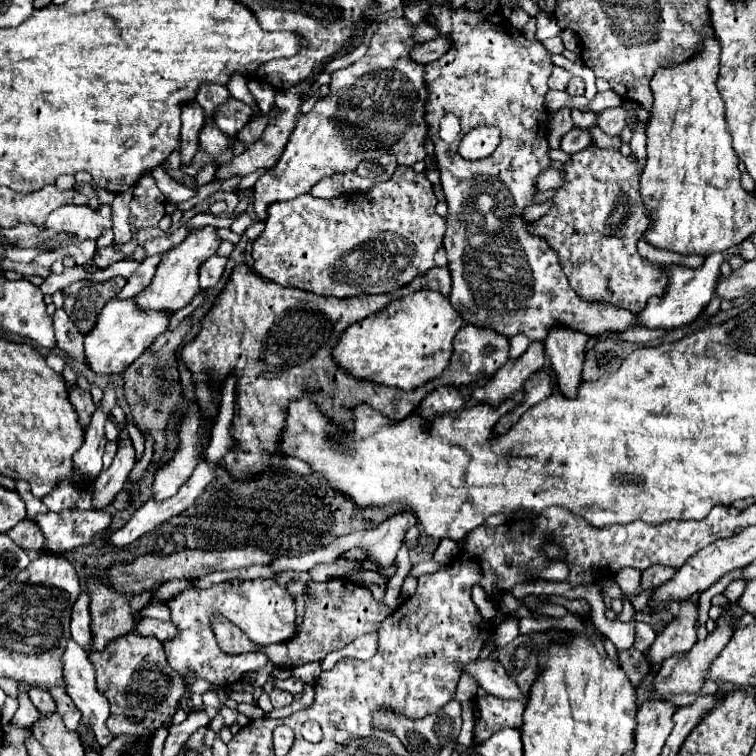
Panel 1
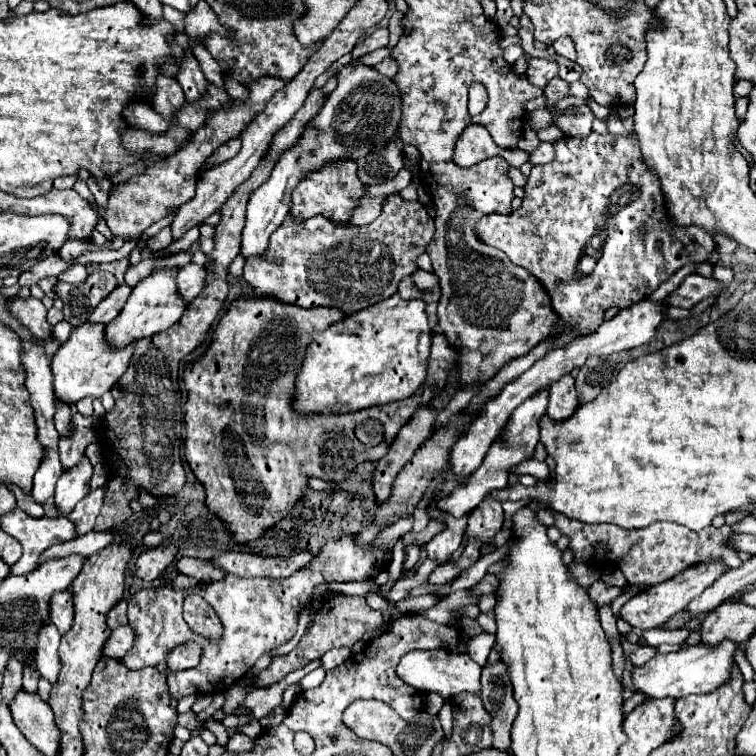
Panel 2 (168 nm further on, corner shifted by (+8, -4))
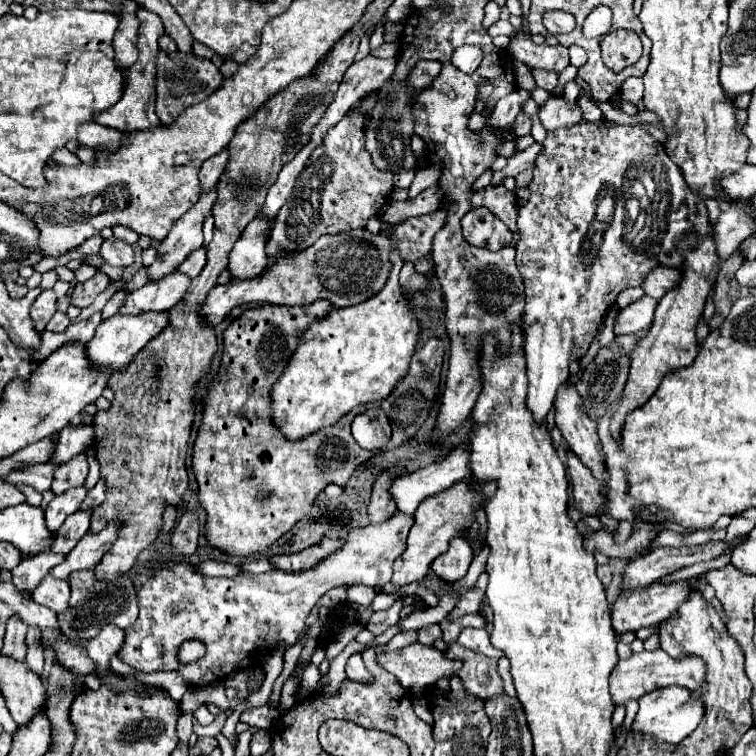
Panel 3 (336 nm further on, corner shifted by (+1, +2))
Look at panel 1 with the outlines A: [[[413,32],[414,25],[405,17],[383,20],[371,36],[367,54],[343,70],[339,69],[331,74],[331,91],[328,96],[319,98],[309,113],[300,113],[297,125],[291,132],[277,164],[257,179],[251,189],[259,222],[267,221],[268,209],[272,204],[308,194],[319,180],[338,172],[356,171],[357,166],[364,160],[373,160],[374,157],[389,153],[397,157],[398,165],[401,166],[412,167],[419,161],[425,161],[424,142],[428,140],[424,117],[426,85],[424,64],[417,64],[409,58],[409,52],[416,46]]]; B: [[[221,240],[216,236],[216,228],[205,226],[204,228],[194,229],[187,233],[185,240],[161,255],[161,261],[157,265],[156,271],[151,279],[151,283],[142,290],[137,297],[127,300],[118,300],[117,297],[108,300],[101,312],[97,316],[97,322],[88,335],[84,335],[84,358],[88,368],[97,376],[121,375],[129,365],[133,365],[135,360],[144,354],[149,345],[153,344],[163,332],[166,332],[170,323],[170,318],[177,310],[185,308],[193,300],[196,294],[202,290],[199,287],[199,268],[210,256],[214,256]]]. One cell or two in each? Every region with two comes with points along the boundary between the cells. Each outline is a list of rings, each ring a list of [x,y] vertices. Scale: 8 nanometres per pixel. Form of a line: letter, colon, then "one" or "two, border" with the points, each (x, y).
A: one
B: two, border (132, 299), (140, 308), (164, 310), (168, 311), (171, 315)

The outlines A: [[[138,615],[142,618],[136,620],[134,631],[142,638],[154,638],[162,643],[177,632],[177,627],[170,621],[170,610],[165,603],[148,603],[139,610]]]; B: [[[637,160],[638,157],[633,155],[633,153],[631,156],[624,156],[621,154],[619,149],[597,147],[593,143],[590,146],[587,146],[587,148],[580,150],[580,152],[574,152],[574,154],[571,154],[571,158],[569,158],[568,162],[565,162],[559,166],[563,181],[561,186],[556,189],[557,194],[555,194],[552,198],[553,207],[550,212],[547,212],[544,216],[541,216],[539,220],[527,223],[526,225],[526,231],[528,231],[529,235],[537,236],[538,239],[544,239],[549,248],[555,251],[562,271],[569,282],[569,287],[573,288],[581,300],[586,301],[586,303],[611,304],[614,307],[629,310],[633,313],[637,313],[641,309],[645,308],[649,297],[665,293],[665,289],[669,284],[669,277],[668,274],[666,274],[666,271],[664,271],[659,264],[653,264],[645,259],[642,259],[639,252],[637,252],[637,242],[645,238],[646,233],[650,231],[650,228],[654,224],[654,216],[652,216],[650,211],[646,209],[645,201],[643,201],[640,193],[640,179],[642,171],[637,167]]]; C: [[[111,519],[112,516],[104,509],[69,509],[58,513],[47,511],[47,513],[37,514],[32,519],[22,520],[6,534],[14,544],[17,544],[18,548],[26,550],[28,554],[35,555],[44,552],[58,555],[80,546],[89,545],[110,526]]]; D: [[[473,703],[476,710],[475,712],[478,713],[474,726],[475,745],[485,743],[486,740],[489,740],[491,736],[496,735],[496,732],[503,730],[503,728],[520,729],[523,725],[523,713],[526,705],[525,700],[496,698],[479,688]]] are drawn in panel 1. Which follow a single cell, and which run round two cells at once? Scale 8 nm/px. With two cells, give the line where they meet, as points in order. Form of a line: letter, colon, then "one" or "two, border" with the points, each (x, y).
A: two, border (142, 617), (153, 617), (169, 621)
B: one
C: two, border (32, 518), (32, 521), (43, 537), (41, 545), (43, 551)
D: one

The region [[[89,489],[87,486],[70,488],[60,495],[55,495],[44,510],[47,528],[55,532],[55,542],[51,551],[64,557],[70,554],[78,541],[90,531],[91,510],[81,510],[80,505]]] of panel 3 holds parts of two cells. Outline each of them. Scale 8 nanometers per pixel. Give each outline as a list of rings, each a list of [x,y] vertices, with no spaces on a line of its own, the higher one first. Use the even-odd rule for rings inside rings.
[[[78,486],[70,488],[60,495],[55,495],[52,502],[46,506],[44,510],[44,518],[47,523],[47,528],[51,532],[56,532],[64,524],[64,520],[80,509],[80,505],[89,489],[87,486]]]
[[[79,509],[64,520],[64,524],[55,532],[55,542],[51,546],[51,551],[64,557],[68,556],[78,541],[90,531],[91,514],[91,510]]]

